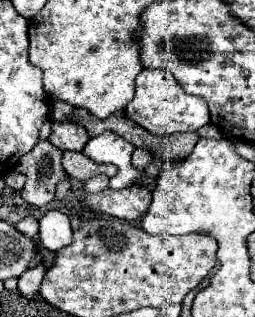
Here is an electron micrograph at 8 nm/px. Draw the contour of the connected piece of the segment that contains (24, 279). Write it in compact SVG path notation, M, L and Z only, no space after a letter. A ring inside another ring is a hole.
M36 265L32 267L28 273L24 273L20 279L18 279L18 291L24 295L24 297L38 297L38 291L40 291L40 283L42 283L42 277L44 277L46 269L44 265Z

